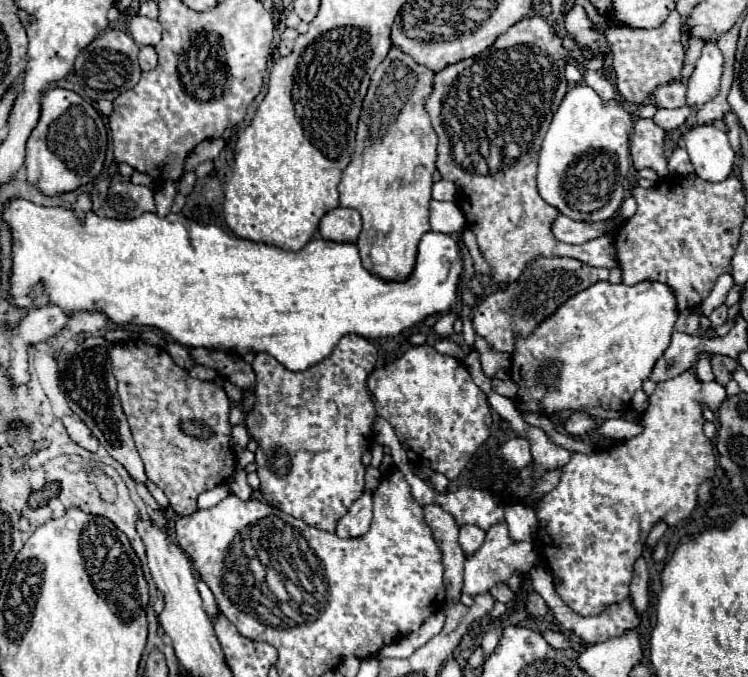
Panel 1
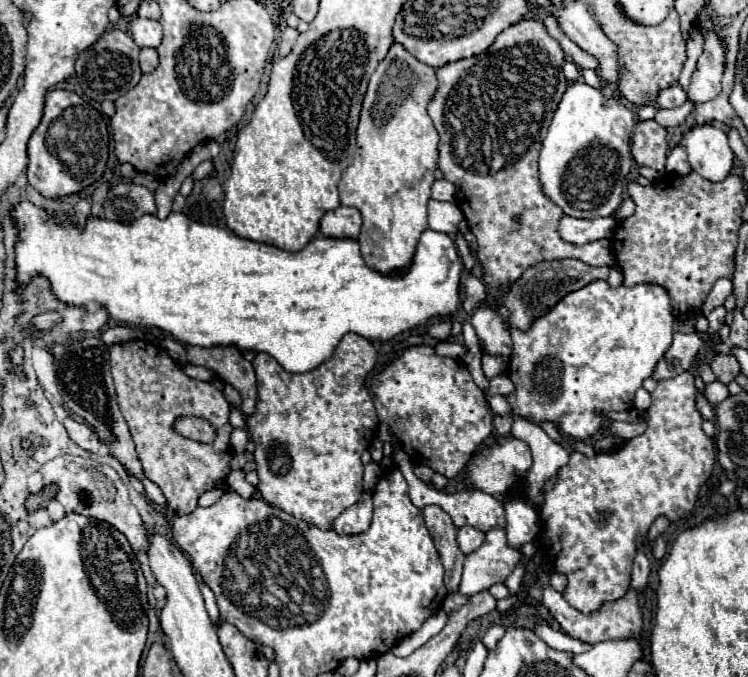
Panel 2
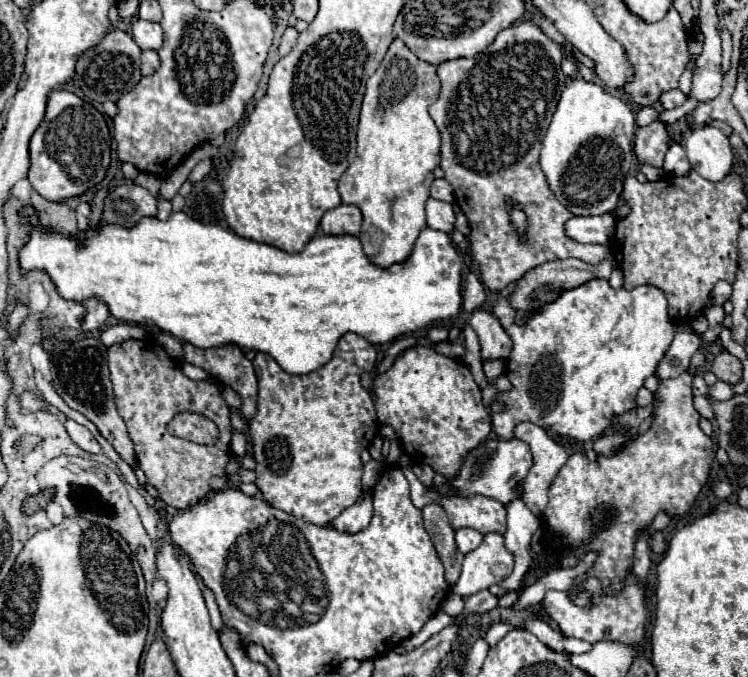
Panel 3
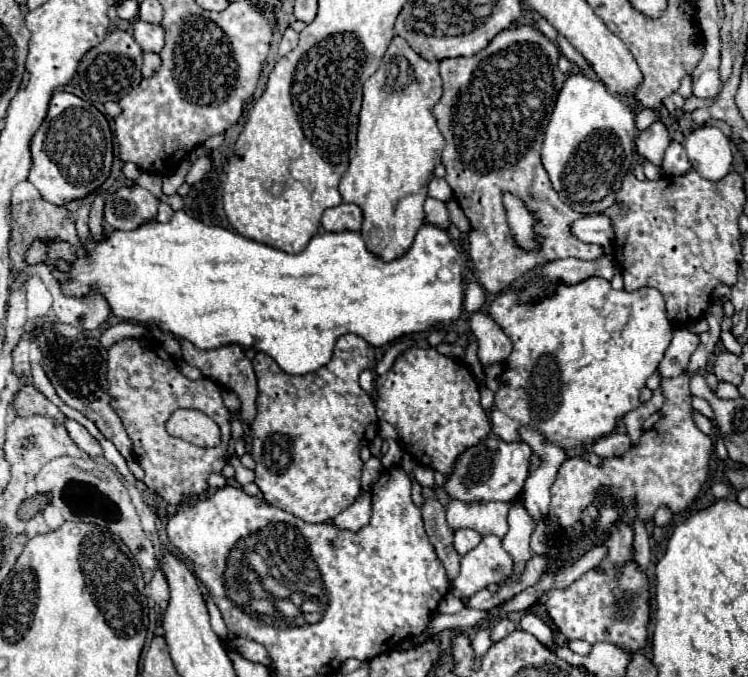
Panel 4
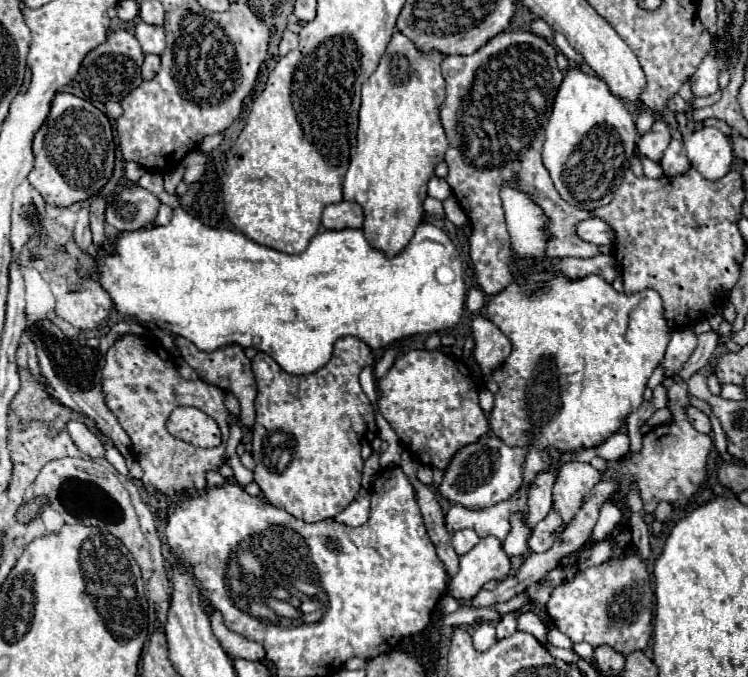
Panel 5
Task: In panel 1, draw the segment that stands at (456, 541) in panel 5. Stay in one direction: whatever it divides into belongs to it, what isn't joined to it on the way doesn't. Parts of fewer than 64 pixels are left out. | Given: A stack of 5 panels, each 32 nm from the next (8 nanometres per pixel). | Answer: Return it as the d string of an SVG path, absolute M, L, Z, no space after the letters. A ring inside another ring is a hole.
M464 524L460 528L460 538L458 540L460 540L460 546L462 546L464 554L472 556L472 552L476 552L482 546L484 538L486 538L486 532L482 528L476 528L474 524Z

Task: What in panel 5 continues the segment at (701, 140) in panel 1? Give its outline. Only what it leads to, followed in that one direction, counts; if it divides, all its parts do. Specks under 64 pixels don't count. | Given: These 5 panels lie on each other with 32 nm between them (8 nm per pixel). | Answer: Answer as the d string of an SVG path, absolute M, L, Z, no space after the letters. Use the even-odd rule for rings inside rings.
M700 128L684 142L688 160L706 180L720 180L730 172L732 144L718 128Z

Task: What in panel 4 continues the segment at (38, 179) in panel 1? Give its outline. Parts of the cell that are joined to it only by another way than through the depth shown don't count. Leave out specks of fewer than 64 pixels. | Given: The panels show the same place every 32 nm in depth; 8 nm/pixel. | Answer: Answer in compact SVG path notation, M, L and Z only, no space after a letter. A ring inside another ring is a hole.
M54 92L48 114L36 130L32 142L32 168L28 180L46 202L66 204L94 192L110 174L112 166L112 132L106 116L90 102L70 92Z

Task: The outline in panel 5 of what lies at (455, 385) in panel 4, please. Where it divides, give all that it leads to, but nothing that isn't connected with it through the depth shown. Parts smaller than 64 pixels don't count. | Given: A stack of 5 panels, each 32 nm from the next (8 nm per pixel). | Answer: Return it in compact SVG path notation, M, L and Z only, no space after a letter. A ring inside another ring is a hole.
M410 350L404 356L396 358L388 374L378 380L378 410L394 428L404 448L408 446L408 452L412 452L412 456L420 464L438 468L442 472L446 472L452 456L460 448L474 444L490 430L488 418L478 404L478 388L470 372L464 366L460 366L454 358L438 350Z

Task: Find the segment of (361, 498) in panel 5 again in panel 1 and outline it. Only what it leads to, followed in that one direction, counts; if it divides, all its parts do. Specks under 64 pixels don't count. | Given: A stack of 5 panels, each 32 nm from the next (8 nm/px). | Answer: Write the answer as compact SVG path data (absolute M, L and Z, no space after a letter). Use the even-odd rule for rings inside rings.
M364 492L354 504L352 508L346 512L346 516L340 518L336 534L340 538L356 538L356 536L364 536L370 528L372 522L372 496L368 492Z

